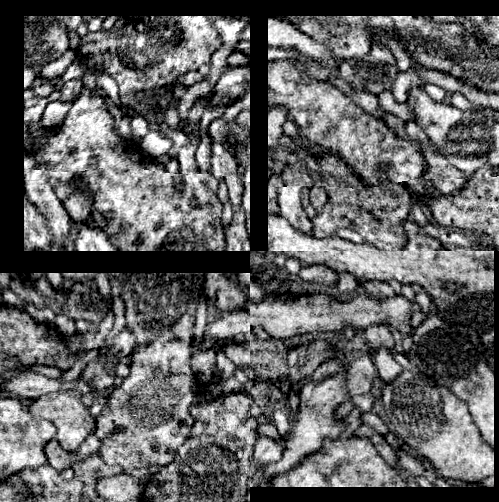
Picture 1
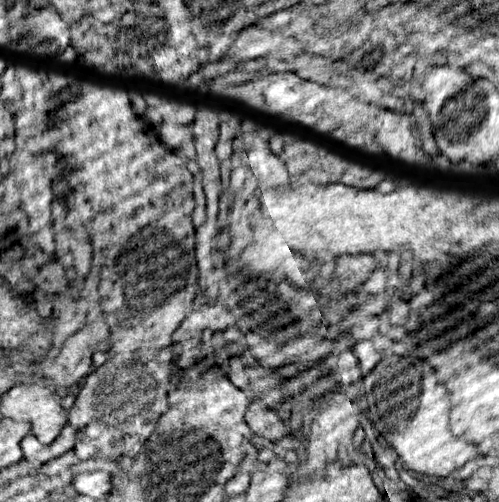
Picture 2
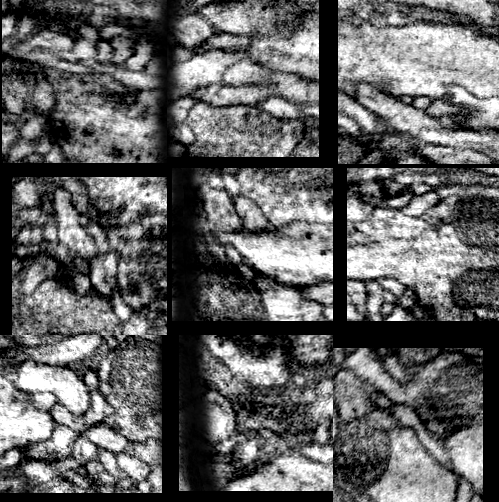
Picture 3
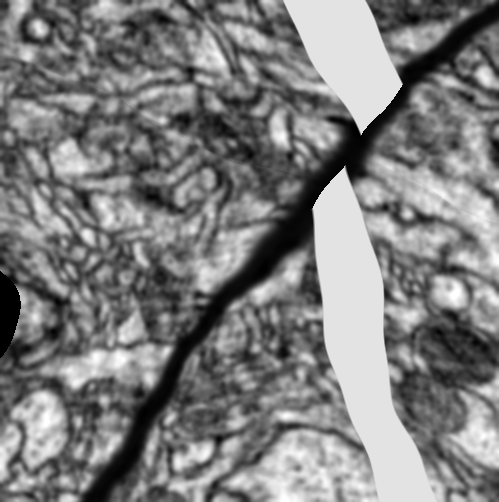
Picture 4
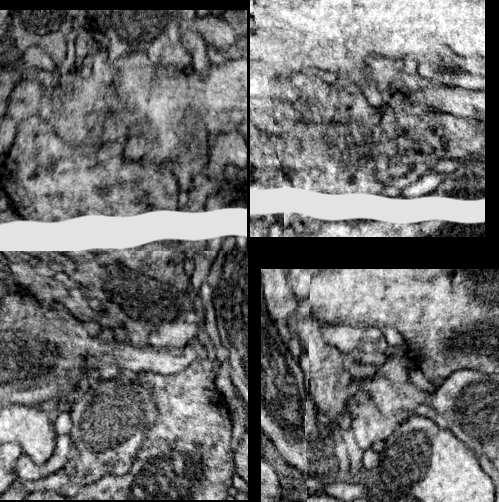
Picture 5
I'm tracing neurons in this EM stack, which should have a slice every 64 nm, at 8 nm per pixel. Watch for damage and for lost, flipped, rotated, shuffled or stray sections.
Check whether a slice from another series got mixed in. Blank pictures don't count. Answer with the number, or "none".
none

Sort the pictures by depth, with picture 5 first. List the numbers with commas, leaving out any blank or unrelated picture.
5, 3, 2, 1, 4

